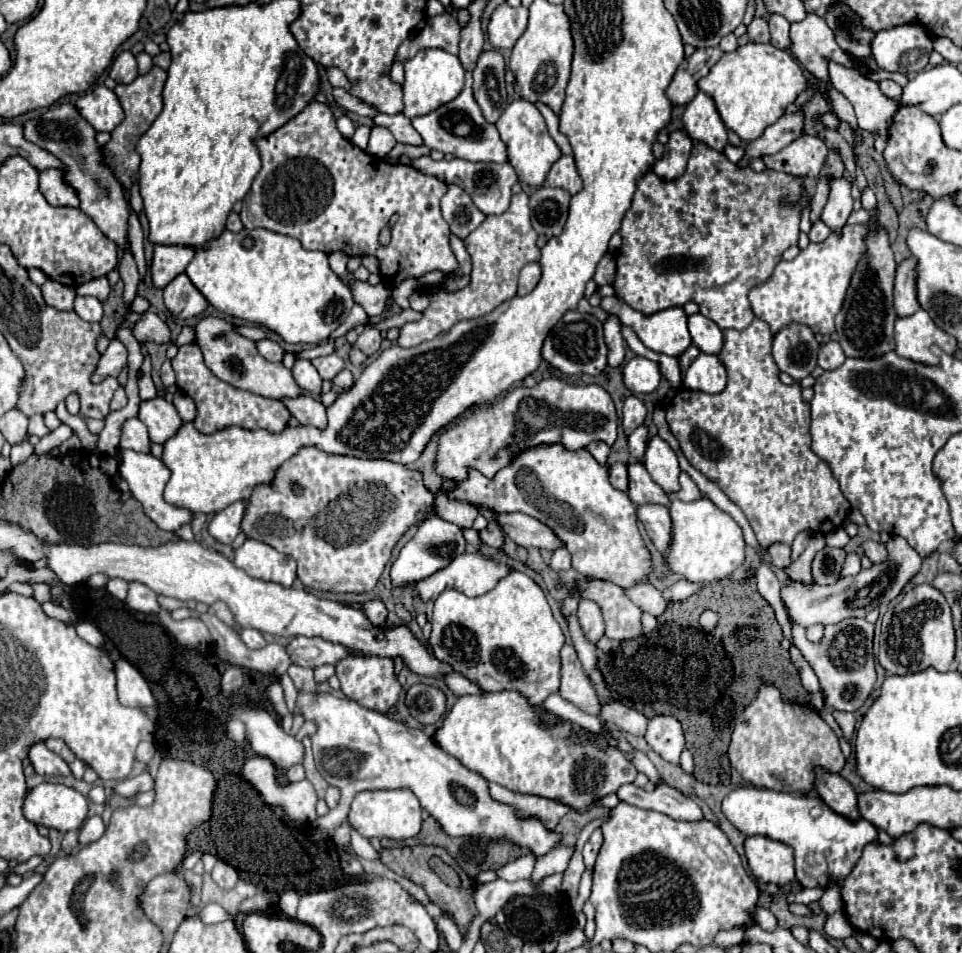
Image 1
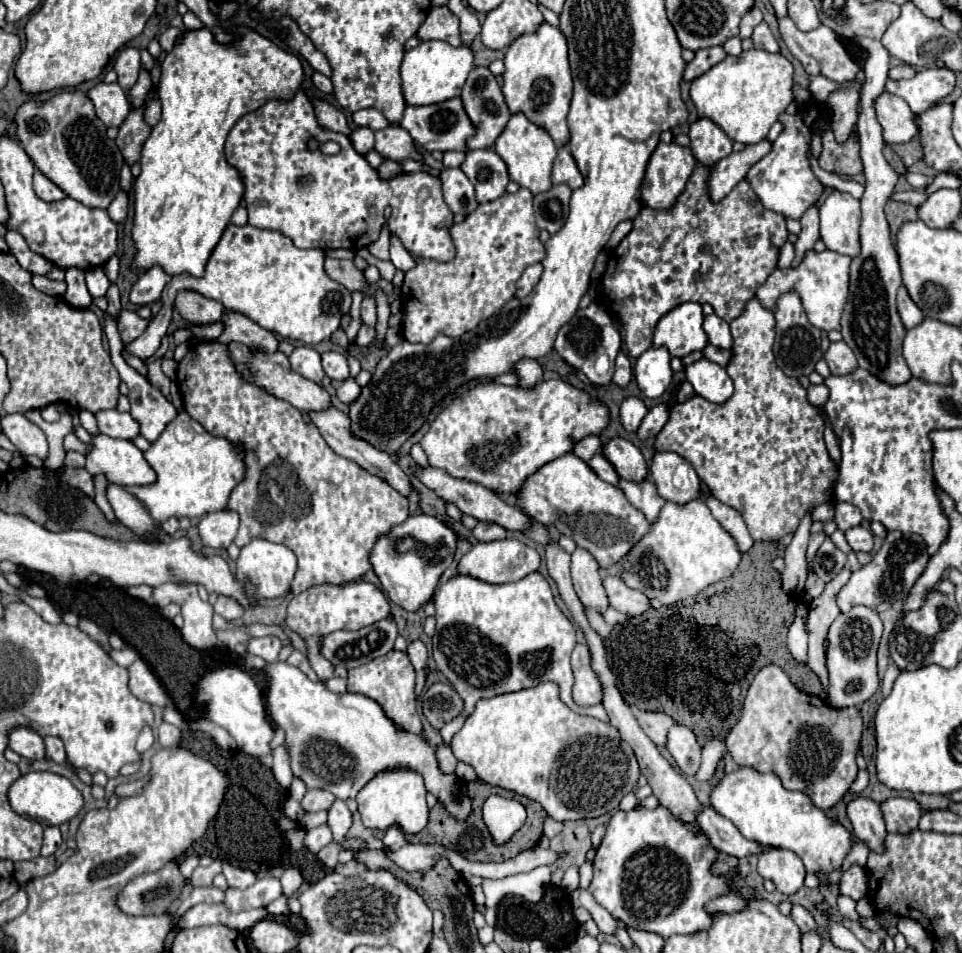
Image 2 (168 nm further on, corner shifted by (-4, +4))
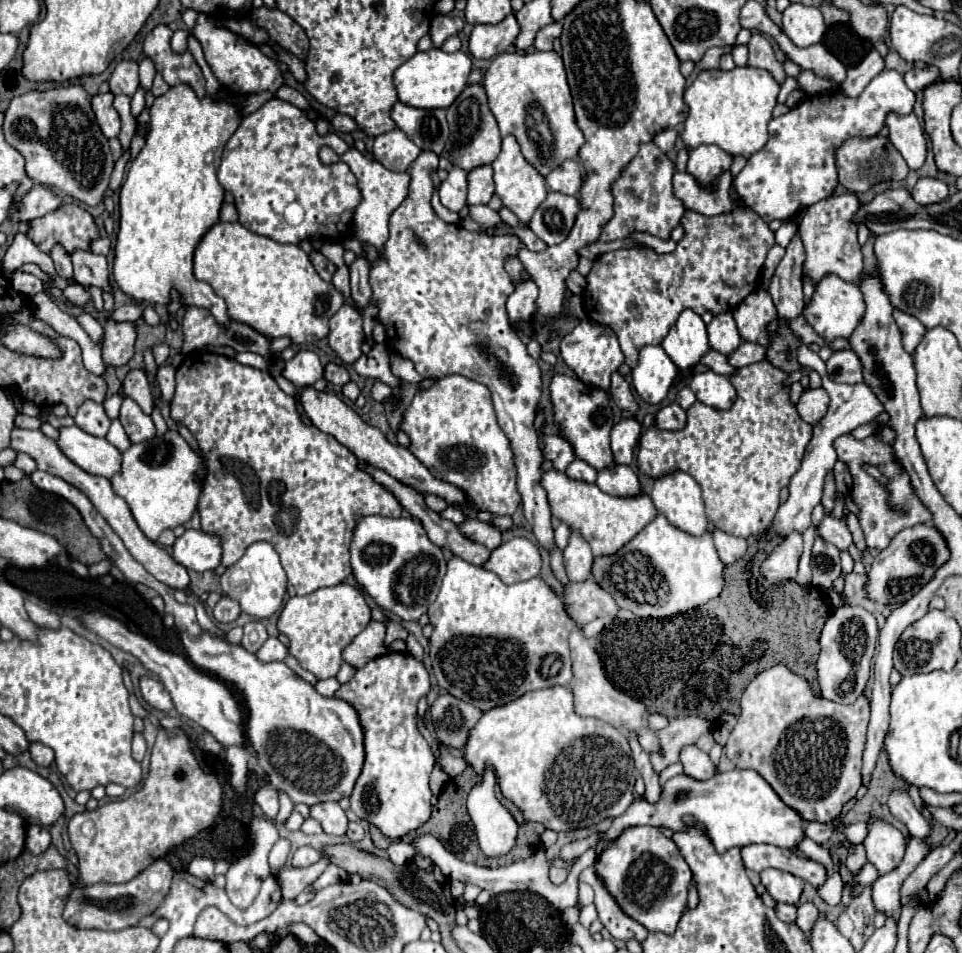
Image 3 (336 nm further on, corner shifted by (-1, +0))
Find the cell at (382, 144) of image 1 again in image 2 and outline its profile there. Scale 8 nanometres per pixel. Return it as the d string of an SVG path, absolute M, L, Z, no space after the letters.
M392 125L386 129L376 131L376 143L374 149L392 161L404 161L404 159L414 159L424 163L424 157L420 155L420 151L416 149L414 139L410 137L410 133L406 129L402 129L400 125Z

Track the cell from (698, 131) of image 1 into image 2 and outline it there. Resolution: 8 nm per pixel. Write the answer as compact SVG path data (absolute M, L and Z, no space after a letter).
M698 119L690 127L690 151L700 165L714 165L732 153L732 141L710 119Z

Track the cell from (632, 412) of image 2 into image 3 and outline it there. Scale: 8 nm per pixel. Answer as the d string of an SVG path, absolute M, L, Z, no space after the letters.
M623 419L611 431L611 449L615 455L615 463L629 465L633 457L633 447L641 437L641 425L637 419Z

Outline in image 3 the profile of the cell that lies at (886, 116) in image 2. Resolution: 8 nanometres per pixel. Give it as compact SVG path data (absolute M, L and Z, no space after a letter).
M891 111L891 113L887 113L885 125L889 129L889 141L903 155L907 165L911 169L919 169L925 163L927 145L925 145L925 135L923 135L923 129L921 129L917 117L913 113L897 115Z

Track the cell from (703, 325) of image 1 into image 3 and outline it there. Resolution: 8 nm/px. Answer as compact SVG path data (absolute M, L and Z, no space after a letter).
M721 313L713 317L713 321L707 325L707 331L709 331L709 345L723 355L729 355L729 351L737 349L741 343L731 313Z

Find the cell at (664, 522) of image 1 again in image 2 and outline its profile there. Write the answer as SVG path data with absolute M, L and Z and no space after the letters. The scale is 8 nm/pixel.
M620 479L616 487L620 487L620 491L626 495L626 499L636 509L640 509L650 523L654 523L658 519L660 507L664 507L666 501L660 499L660 495L656 493L656 485L650 479L644 479L640 483L628 481L628 479Z

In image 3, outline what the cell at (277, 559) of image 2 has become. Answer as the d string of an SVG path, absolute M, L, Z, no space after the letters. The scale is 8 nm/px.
M265 541L249 545L245 555L237 563L227 567L227 571L221 575L221 587L231 599L235 599L241 605L245 613L257 619L271 617L283 605L283 595L287 587L287 575L275 547Z

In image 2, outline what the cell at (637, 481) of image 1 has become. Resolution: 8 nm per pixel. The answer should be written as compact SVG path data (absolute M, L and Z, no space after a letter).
M614 437L606 443L602 443L602 455L612 463L618 477L628 481L642 481L648 477L646 461L638 447L634 447L630 441Z

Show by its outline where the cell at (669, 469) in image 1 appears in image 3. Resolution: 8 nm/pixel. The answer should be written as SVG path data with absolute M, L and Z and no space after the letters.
M671 471L657 477L649 497L657 511L663 513L677 529L691 535L703 535L709 529L701 487L689 473Z

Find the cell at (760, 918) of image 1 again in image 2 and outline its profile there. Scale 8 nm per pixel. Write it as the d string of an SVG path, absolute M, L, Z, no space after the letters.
M730 893L728 897L716 897L712 903L708 903L708 911L724 911L724 913L736 913L746 907L746 901L738 897L738 893Z

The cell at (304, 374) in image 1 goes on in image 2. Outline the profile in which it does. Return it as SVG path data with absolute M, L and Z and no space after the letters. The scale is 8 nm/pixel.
M306 345L296 347L290 355L290 363L296 373L300 373L302 377L306 377L314 383L320 383L324 377L324 369L320 365L320 353L312 347L306 347Z

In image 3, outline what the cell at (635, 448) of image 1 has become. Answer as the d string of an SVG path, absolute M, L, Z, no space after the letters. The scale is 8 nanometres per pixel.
M677 403L663 407L655 417L655 427L661 431L677 431L683 425L685 425L685 411Z

